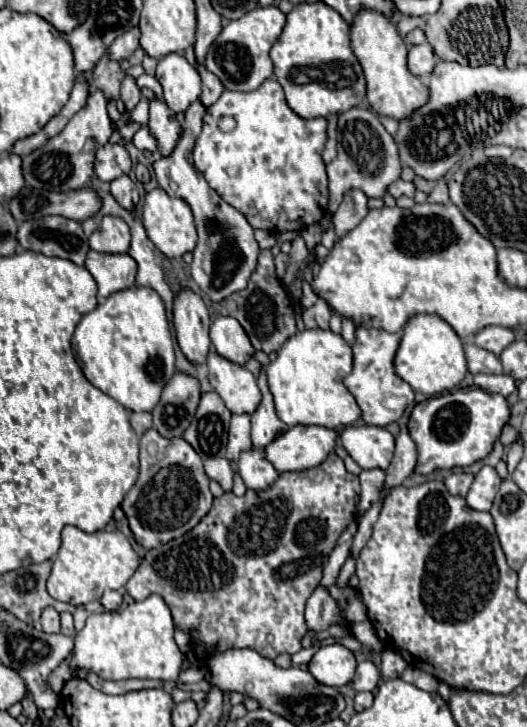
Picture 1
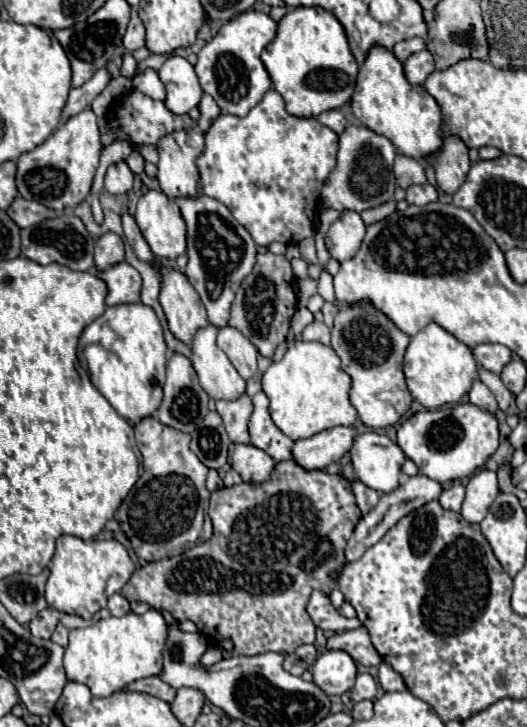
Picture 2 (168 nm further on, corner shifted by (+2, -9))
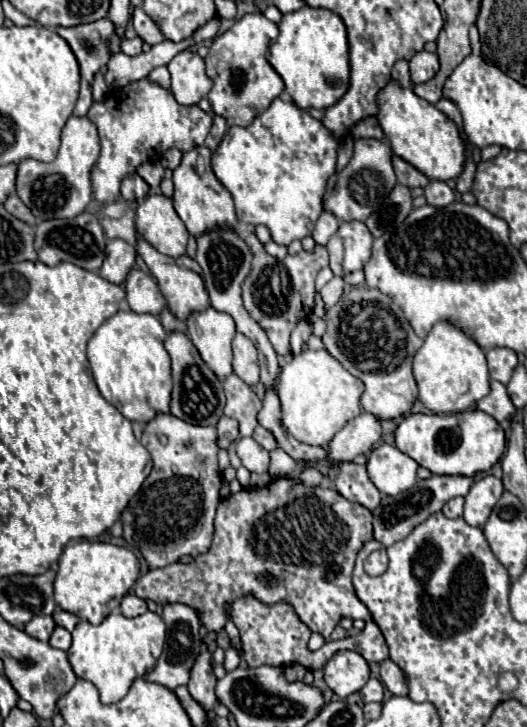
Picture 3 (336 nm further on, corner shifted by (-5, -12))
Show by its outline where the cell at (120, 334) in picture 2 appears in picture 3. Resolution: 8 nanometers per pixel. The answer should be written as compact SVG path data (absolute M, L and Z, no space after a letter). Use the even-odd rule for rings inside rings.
M118 312L108 318L88 342L92 376L102 398L130 422L146 424L156 414L170 412L172 374L164 338L166 332L154 314Z

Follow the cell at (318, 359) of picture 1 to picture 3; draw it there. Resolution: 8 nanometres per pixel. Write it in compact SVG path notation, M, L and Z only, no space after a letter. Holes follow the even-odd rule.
M304 350L298 356L294 356L280 372L278 380L278 396L282 402L282 422L288 428L288 432L310 446L328 446L334 434L352 418L356 418L362 408L360 408L360 396L364 392L362 380L352 376L334 356L330 356L326 350Z

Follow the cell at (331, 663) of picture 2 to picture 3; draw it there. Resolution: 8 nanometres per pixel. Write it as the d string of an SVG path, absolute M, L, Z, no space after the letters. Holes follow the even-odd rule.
M352 650L336 652L324 666L324 680L326 684L338 694L340 698L358 692L370 678L368 662Z

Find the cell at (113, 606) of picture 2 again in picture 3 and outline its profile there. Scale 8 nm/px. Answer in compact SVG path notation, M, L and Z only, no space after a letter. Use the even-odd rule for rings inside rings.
M126 594L122 604L120 604L120 612L126 616L126 618L134 618L134 616L140 616L148 610L146 606L146 600L138 598L136 594Z

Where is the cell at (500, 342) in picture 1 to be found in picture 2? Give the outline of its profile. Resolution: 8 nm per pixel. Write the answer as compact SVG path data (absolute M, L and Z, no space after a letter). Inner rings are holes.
M481 343L473 347L473 357L481 367L501 373L501 369L511 361L511 349L501 343Z

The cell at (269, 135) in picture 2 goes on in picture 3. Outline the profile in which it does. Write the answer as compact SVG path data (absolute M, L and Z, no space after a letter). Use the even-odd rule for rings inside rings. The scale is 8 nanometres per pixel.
M276 98L268 110L254 118L250 126L228 128L224 140L212 154L212 170L232 194L238 220L254 226L268 226L272 240L288 246L292 240L310 236L318 216L322 214L322 196L328 178L336 172L336 150L338 140L322 126L320 120L312 118L306 110L300 110L294 102L282 102Z

